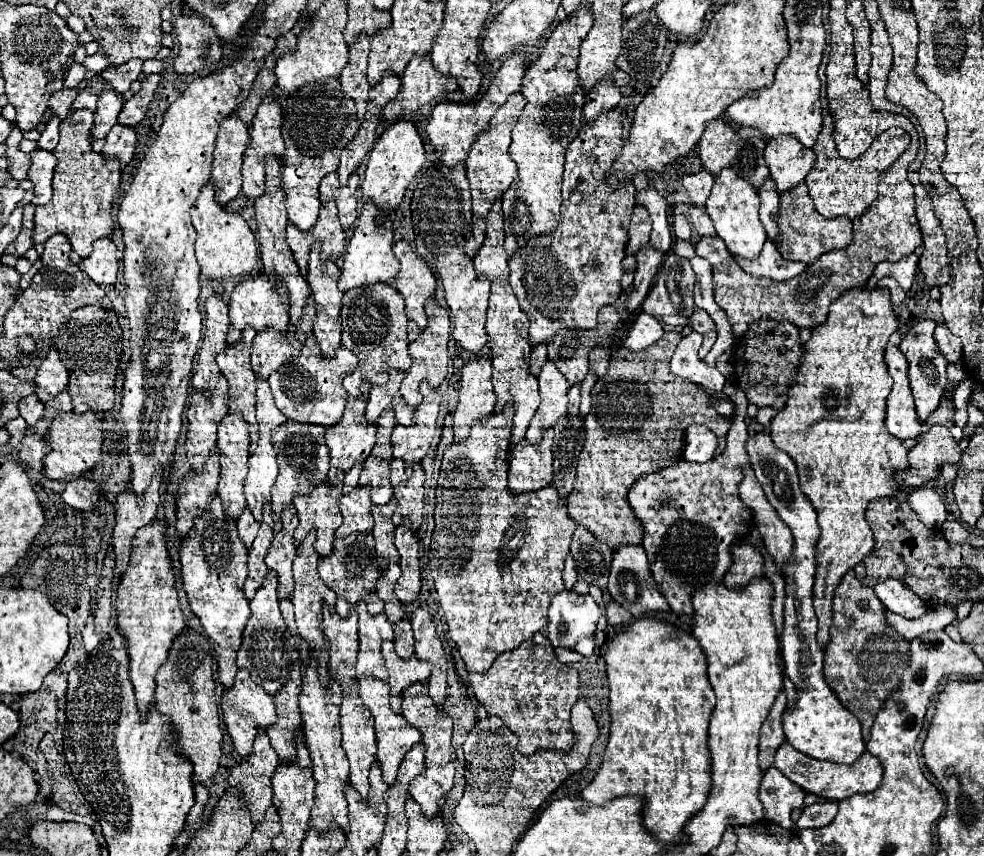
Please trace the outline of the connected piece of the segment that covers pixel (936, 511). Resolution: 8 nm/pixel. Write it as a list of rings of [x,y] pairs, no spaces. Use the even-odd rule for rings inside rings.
[[[918,488],[908,496],[910,508],[918,514],[918,520],[928,528],[940,528],[946,520],[946,508],[940,496],[932,488]]]

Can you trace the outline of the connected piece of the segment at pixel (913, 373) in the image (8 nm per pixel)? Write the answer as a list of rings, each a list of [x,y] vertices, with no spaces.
[[[918,320],[918,322],[914,322],[914,326],[908,330],[906,338],[900,344],[900,350],[904,352],[904,356],[906,356],[908,364],[910,364],[908,380],[910,380],[910,388],[912,388],[914,400],[916,400],[918,418],[922,422],[926,422],[930,412],[934,412],[938,408],[940,398],[942,398],[942,390],[946,386],[946,366],[948,366],[948,360],[942,356],[942,352],[938,350],[938,346],[934,342],[934,336],[932,336],[934,328],[936,328],[934,320]]]

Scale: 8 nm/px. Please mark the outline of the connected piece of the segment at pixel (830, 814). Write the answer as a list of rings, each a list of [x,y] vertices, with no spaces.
[[[836,802],[806,806],[802,810],[802,816],[798,818],[796,826],[798,828],[822,828],[822,826],[828,826],[834,820],[836,812],[838,812],[838,804]]]

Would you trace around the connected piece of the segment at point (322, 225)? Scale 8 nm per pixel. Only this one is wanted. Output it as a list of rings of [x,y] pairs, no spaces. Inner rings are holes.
[[[330,200],[320,208],[320,216],[312,230],[312,236],[322,242],[322,252],[320,252],[322,260],[338,260],[340,258],[340,254],[346,246],[346,236],[338,222],[336,202]]]

